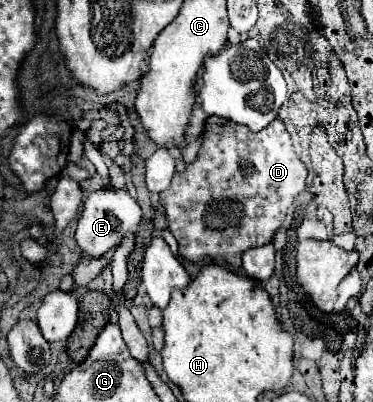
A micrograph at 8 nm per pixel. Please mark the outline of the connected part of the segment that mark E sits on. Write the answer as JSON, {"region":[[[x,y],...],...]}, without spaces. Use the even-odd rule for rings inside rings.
{"region":[[[100,188],[100,190],[92,192],[88,196],[88,200],[84,202],[84,210],[82,210],[82,216],[78,220],[78,230],[76,230],[76,242],[80,244],[84,254],[88,254],[92,258],[108,256],[122,242],[122,234],[136,232],[140,220],[142,220],[140,206],[126,190]],[[128,200],[130,200],[130,204],[128,204]]]}

